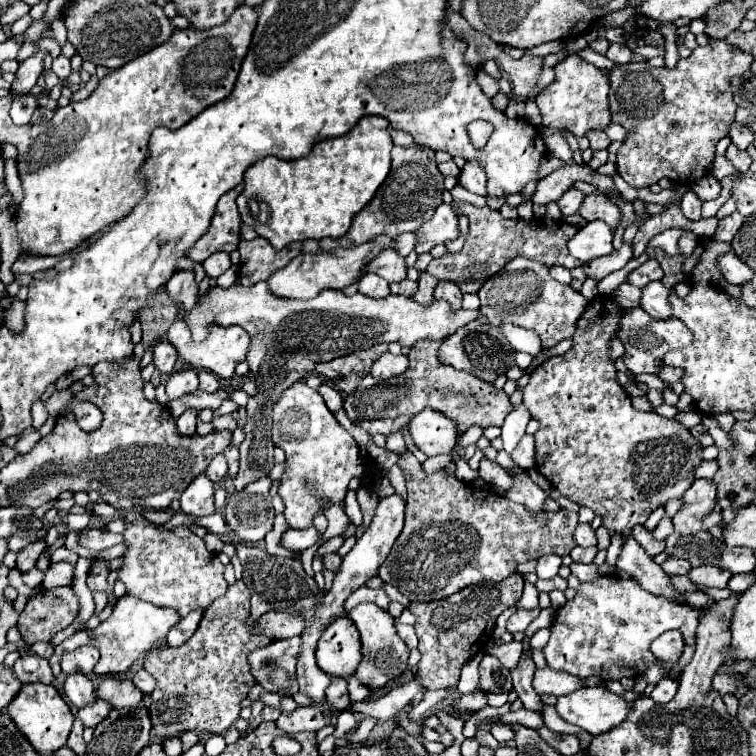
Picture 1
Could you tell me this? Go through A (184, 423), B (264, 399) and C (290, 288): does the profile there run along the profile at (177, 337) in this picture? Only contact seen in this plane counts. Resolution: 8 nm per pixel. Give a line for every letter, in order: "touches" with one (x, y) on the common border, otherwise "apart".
A: apart
B: touches (221, 326)
C: apart

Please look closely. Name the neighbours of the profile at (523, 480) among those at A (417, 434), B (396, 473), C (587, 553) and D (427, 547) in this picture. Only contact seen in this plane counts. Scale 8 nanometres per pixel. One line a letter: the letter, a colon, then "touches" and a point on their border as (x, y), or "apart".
A: apart
B: apart
C: apart
D: touches (523, 506)

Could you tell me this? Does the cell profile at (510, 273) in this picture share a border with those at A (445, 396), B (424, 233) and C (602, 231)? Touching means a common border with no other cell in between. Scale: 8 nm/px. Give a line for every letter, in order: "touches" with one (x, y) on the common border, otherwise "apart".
A: apart
B: apart
C: apart

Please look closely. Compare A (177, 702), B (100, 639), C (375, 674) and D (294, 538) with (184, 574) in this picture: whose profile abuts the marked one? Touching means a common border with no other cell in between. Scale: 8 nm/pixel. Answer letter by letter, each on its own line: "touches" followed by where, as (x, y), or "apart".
A: touches (217, 597)
B: touches (154, 604)
C: apart
D: apart

